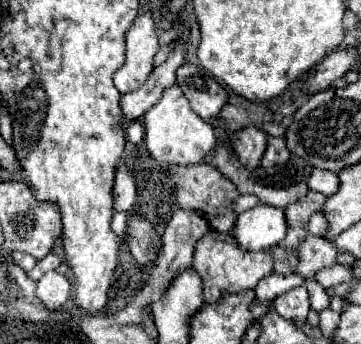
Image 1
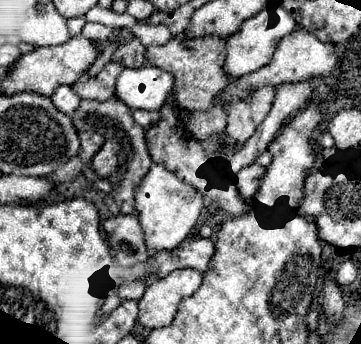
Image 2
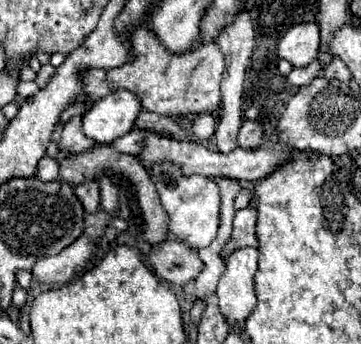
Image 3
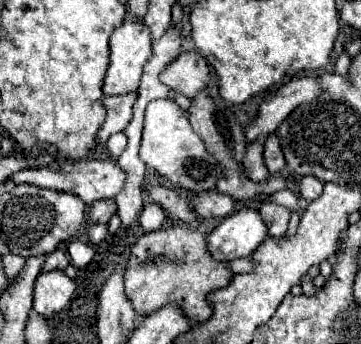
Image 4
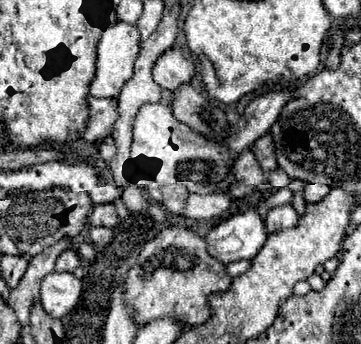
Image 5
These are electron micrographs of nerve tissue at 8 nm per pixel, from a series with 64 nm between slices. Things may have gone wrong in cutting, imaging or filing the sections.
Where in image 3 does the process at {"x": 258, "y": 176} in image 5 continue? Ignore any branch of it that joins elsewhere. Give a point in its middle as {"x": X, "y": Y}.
{"x": 109, "y": 202}

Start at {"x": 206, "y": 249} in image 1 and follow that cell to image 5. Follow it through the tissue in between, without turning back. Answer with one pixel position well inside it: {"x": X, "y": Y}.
{"x": 175, "y": 274}

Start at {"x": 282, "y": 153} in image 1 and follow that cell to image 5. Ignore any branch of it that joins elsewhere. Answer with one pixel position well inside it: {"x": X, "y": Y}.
{"x": 263, "y": 150}

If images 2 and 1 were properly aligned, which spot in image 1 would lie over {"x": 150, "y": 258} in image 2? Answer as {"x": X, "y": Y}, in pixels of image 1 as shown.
{"x": 167, "y": 82}

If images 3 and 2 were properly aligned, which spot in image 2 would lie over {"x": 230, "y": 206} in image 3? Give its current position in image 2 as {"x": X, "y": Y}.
{"x": 204, "y": 227}

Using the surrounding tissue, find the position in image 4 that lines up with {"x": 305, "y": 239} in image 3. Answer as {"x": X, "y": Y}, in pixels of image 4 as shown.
{"x": 61, "y": 96}

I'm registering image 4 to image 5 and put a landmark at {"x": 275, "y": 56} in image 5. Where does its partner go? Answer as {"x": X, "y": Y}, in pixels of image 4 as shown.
{"x": 283, "y": 55}

